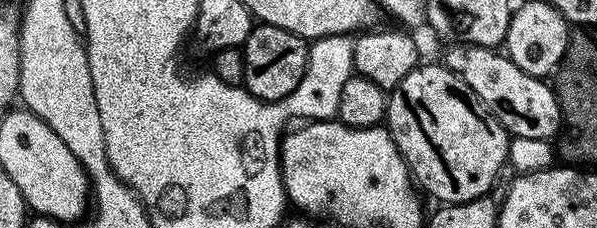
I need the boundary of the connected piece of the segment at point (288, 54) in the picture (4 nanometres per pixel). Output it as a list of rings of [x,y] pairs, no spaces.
[[[256,24],[241,47],[245,59],[245,79],[242,88],[259,101],[280,101],[293,91],[307,70],[307,60],[311,54],[306,37],[293,35],[293,31],[281,31],[281,27]]]

